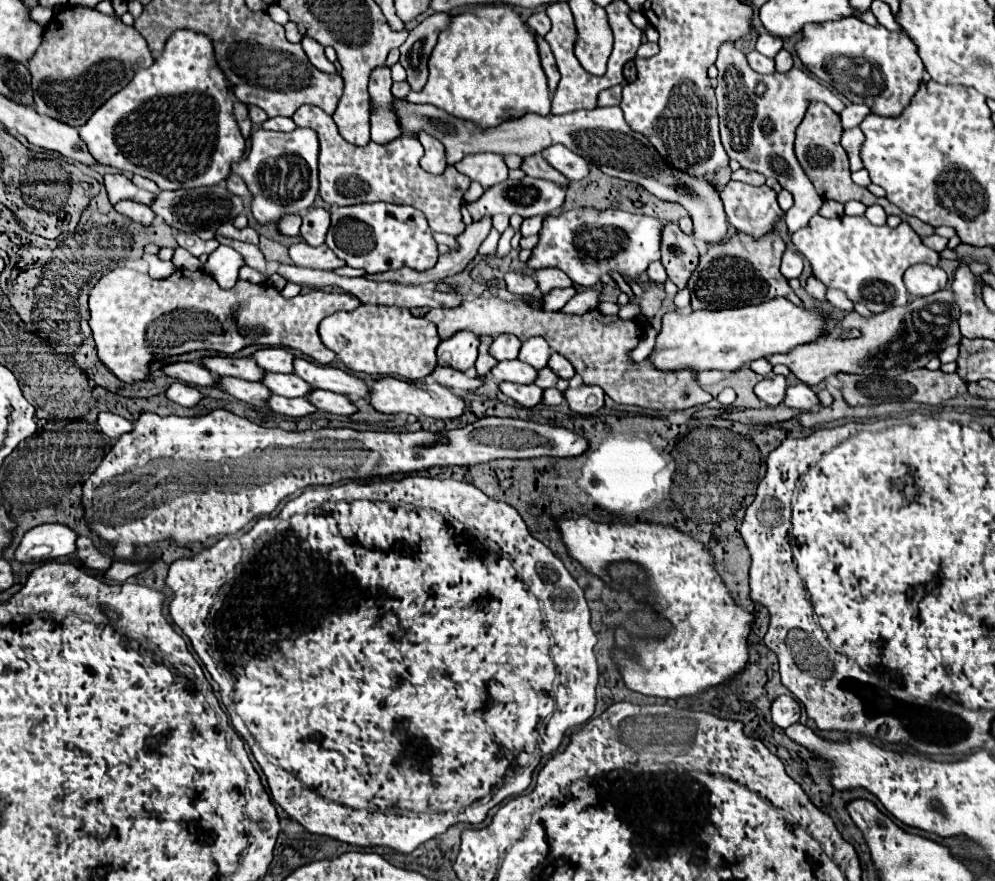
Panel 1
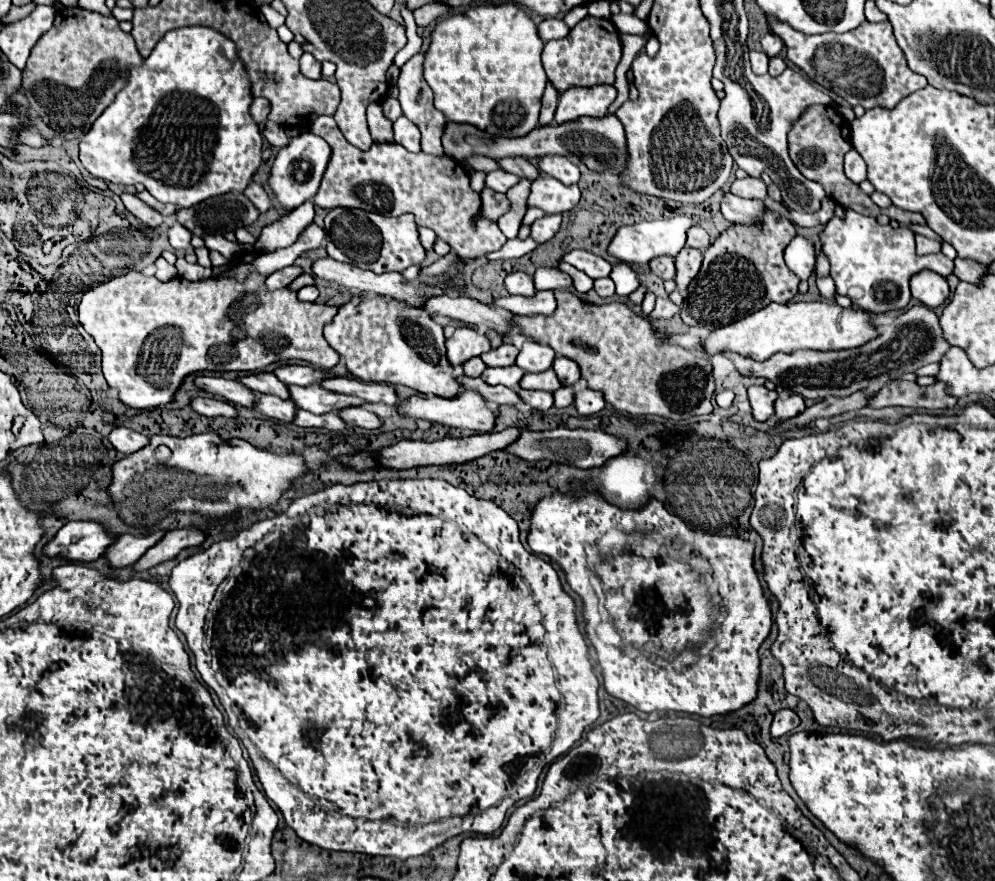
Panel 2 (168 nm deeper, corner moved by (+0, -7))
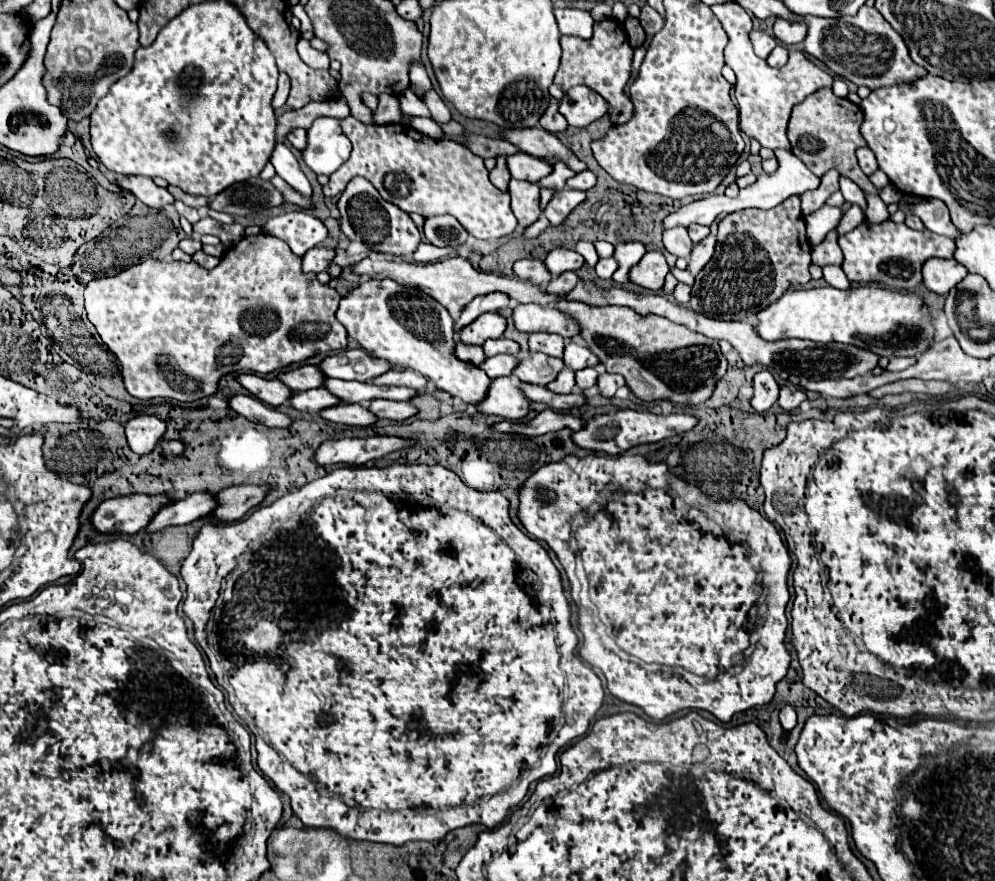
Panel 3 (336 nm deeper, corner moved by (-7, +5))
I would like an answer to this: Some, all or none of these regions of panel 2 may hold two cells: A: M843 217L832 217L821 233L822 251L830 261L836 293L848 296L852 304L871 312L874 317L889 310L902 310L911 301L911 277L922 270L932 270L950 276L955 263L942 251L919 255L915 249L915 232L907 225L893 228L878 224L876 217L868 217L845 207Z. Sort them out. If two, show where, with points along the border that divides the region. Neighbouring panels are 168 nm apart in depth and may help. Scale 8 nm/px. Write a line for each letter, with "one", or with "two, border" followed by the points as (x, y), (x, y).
A: one

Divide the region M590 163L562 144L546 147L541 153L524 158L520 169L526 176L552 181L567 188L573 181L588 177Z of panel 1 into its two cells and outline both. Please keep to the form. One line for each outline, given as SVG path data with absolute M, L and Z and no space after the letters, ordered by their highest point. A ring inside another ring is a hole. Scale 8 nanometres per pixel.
M562 144L546 147L541 154L547 163L562 173L564 177L567 177L570 182L580 181L588 177L590 173L590 163Z
M541 153L524 158L521 167L519 168L526 173L526 176L540 180L552 181L552 183L557 183L565 188L567 188L567 185L571 183L567 177L564 177L562 173L547 163Z

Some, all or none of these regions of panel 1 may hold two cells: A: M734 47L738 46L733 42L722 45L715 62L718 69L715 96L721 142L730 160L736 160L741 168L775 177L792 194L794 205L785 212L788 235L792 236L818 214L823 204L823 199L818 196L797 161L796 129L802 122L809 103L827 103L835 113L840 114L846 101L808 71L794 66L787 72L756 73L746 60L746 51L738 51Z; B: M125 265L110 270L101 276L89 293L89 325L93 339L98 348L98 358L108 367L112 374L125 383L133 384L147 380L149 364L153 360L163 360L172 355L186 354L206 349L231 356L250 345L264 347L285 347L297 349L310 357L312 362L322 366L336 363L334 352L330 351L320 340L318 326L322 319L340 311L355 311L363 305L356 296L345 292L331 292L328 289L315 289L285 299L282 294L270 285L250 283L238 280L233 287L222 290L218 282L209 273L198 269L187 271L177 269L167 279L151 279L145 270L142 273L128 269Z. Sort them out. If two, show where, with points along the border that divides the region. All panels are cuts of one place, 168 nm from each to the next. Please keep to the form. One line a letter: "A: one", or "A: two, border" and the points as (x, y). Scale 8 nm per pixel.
A: one
B: one

